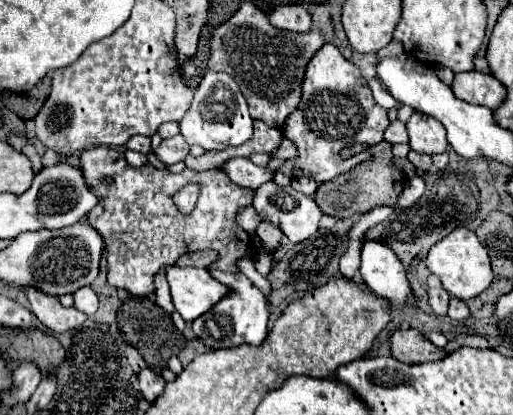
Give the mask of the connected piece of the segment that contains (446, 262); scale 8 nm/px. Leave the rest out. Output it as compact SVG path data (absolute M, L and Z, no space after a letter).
M464 227L454 229L444 239L440 239L436 245L430 247L430 251L426 255L426 267L430 269L430 273L434 273L442 281L442 287L450 295L454 295L462 301L478 297L492 283L488 251L482 247L476 233L470 229L464 229Z

